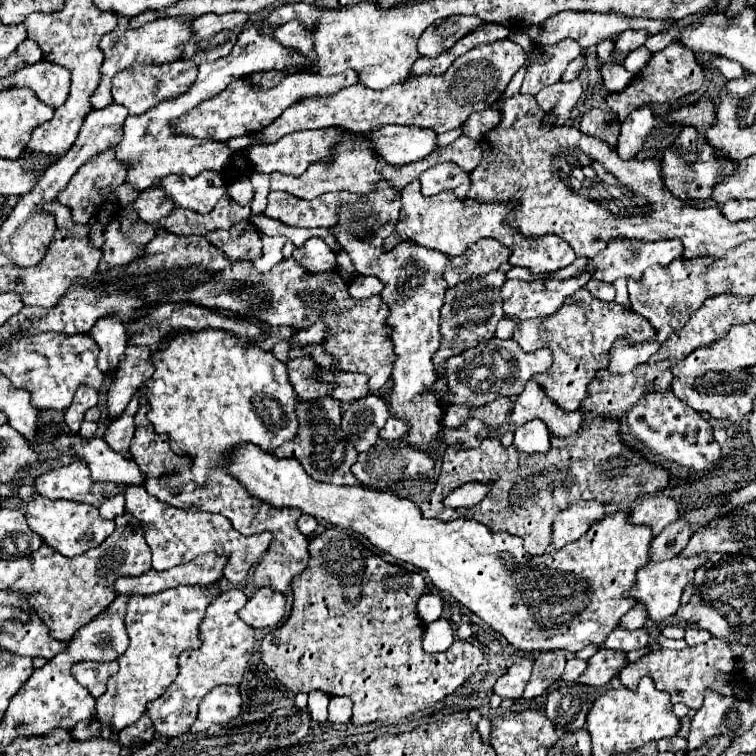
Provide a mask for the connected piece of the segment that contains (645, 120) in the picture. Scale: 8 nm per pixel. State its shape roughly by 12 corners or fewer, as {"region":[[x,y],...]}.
{"region":[[648,106],[622,122],[616,152],[624,160],[642,150],[656,126]]}

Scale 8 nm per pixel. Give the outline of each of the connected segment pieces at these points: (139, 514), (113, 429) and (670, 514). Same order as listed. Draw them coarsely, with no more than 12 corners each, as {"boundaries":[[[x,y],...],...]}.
{"boundaries":[[[128,486],[152,568],[228,556],[238,584],[262,558],[270,532],[242,536],[220,514],[176,508]],[[132,398],[128,412],[110,424],[106,436],[108,446],[126,458],[134,436],[134,414],[138,398]],[[644,496],[632,508],[632,524],[650,524],[654,536],[674,522],[676,500]]]}

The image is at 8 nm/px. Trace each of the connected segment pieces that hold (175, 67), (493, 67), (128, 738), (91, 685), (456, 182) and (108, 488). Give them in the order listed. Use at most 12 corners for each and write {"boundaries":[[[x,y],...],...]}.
{"boundaries":[[[174,60],[114,76],[112,98],[130,114],[186,92],[196,64]],[[508,38],[444,74],[298,100],[250,138],[386,124],[460,128],[526,62]],[[148,714],[120,732],[118,742],[124,750],[134,742],[148,742],[156,734]],[[76,662],[72,676],[98,698],[108,676],[116,674],[112,662]],[[448,162],[420,174],[422,194],[454,190],[464,198],[470,174]],[[82,460],[40,474],[34,488],[46,498],[98,506],[124,484],[92,482]]]}

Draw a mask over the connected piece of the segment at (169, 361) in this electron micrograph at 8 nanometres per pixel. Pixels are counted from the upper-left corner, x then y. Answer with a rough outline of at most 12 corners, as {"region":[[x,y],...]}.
{"region":[[220,328],[152,352],[148,420],[196,484],[298,428],[272,352]]}

